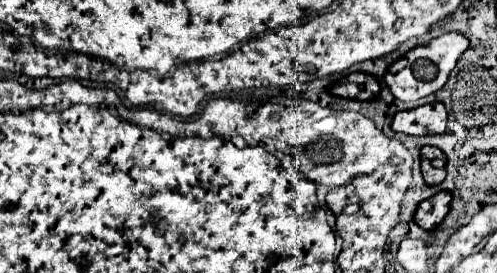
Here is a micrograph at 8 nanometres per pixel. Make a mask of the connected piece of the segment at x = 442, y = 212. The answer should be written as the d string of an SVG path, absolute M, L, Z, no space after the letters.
M439 191L437 195L421 201L415 211L415 223L423 229L437 229L449 213L449 203L449 191Z

